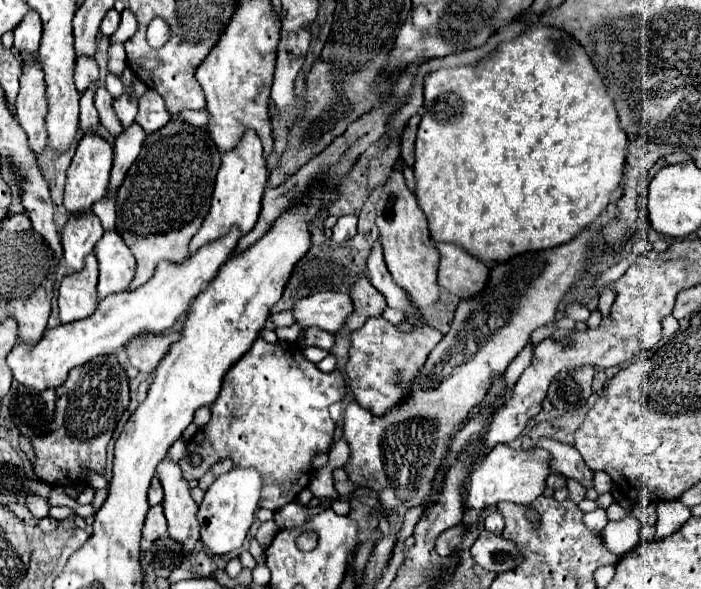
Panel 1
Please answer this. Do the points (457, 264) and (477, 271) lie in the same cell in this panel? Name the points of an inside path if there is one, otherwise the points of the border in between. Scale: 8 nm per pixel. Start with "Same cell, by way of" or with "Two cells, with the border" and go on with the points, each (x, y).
Same cell, by way of (467, 264)

